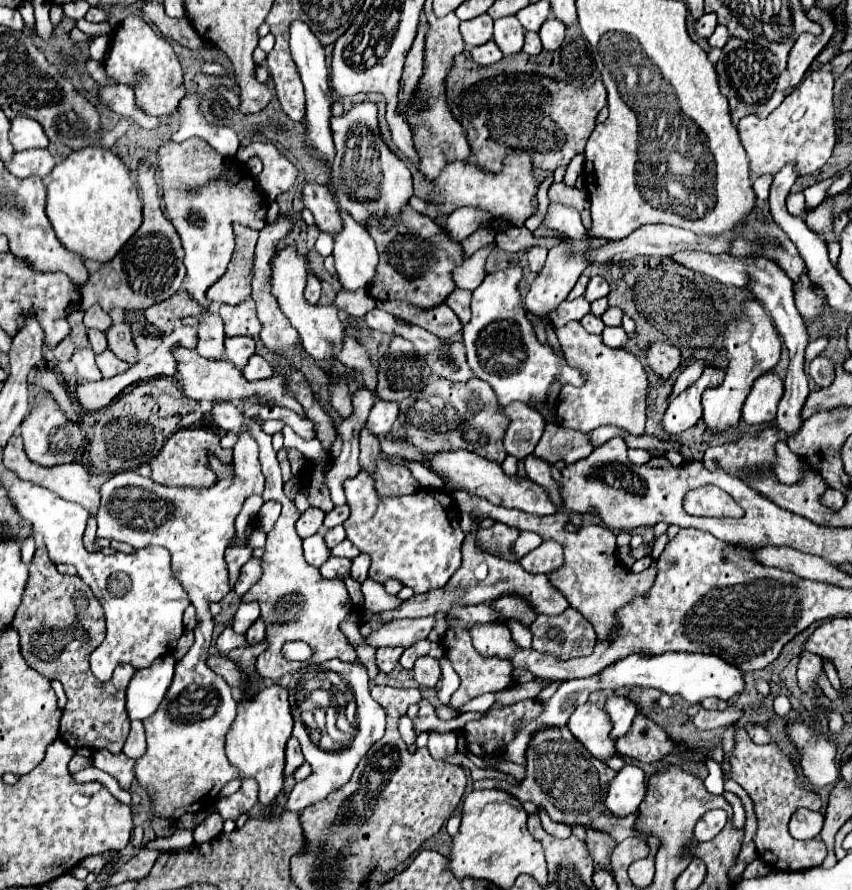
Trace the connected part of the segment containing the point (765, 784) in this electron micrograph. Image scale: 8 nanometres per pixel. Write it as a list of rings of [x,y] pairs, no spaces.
[[[737,728],[735,732],[735,746],[729,754],[731,764],[731,780],[735,780],[753,800],[755,816],[757,816],[757,832],[755,832],[755,846],[757,856],[767,862],[771,870],[807,870],[821,866],[827,856],[827,848],[820,838],[811,840],[796,840],[791,838],[787,830],[787,822],[797,808],[819,810],[821,800],[811,790],[797,784],[797,766],[775,746],[765,744],[757,746],[745,732],[745,728]]]

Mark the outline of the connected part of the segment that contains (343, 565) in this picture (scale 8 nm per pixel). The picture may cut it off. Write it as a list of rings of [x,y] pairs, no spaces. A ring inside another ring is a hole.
[[[329,556],[327,562],[319,568],[321,574],[325,578],[345,578],[349,574],[351,568],[351,560],[349,558],[337,558],[337,556]]]

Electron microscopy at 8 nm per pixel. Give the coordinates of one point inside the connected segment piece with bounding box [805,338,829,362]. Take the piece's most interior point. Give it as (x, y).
(816, 346)

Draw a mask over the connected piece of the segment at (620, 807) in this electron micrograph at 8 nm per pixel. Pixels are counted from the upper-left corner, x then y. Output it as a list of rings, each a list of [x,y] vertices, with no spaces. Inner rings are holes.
[[[625,764],[609,782],[609,796],[605,806],[615,816],[629,816],[645,798],[643,770],[635,764]]]

